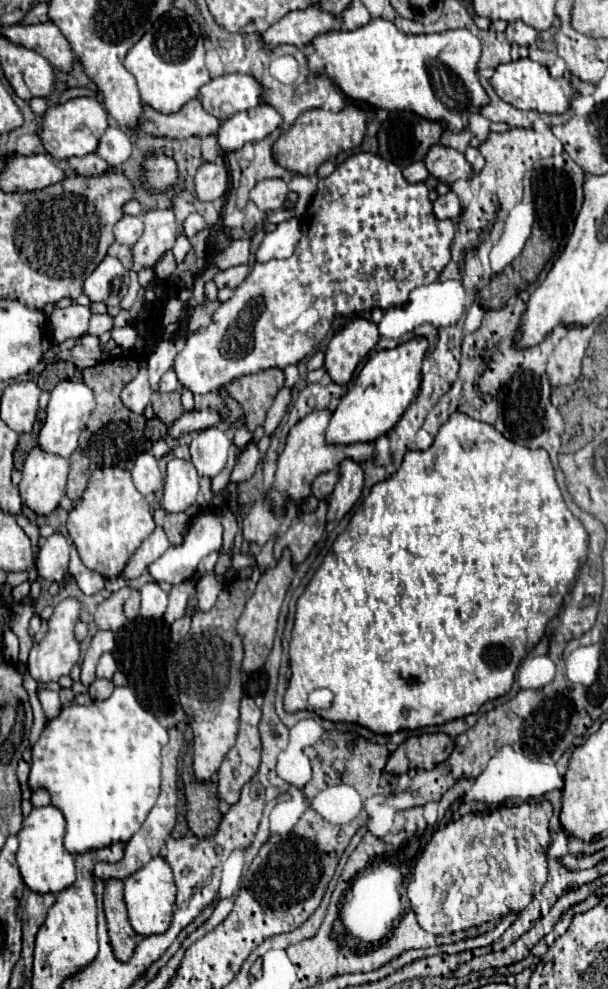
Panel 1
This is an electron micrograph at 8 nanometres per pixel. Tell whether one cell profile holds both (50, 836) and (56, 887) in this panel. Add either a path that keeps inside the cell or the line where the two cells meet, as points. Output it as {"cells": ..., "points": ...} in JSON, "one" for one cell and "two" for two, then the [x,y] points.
{"cells":"one","points":[[41,861]]}

